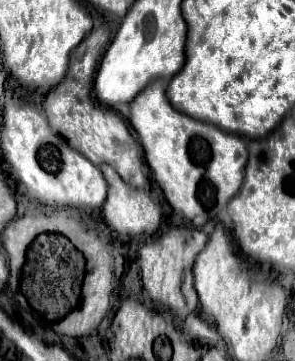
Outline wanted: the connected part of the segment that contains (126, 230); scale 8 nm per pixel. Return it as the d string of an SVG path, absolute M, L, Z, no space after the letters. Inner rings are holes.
M101 165L99 167L107 185L109 185L109 191L107 191L107 199L105 199L105 205L103 205L103 217L105 217L105 223L117 231L119 235L153 235L157 229L159 229L159 223L161 223L161 207L159 203L155 203L147 191L143 189L135 189L131 185L127 185L119 175L117 171L111 167L111 165Z

